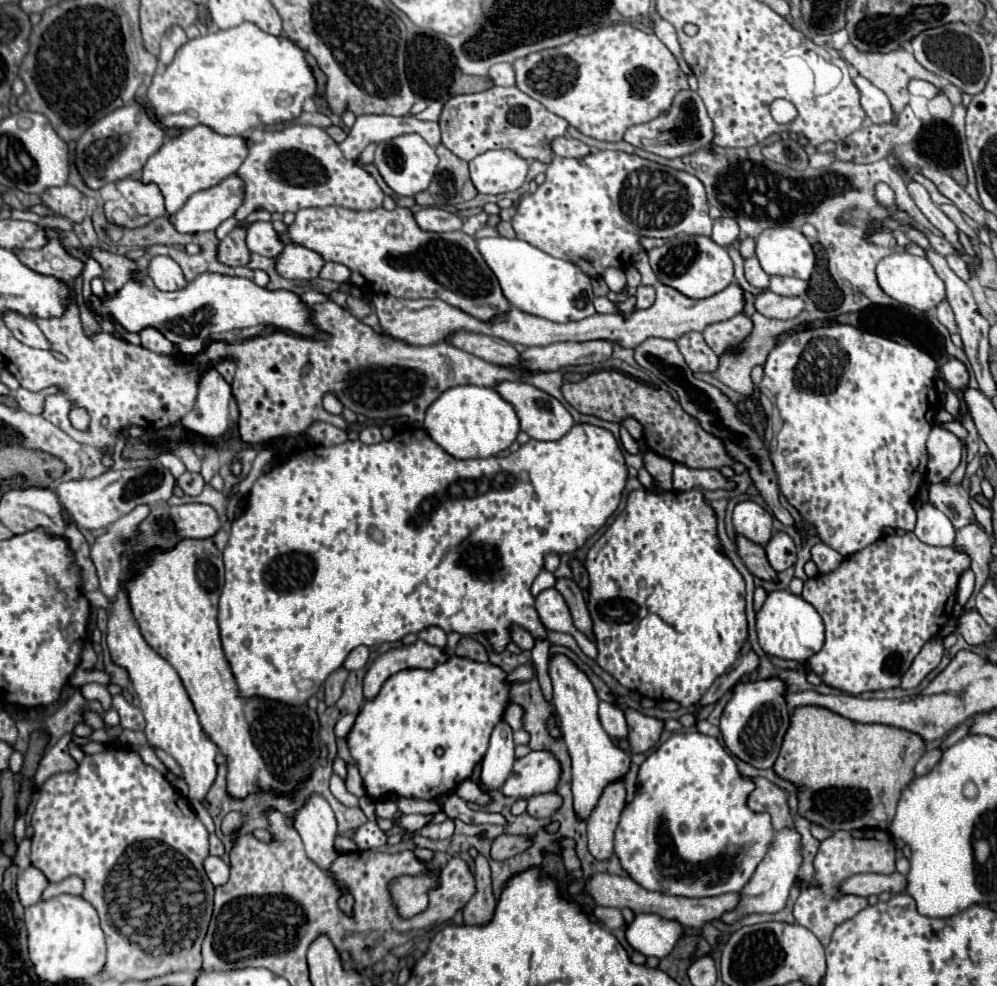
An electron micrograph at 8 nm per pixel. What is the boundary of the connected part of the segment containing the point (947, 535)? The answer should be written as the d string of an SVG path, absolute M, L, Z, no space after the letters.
M925 502L919 510L917 510L917 526L915 526L915 536L929 544L929 546L953 546L955 544L955 528L949 522L949 518L937 510L935 506L931 506L929 502Z

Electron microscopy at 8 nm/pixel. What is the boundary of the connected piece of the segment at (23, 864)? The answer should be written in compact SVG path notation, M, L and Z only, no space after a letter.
M25 836L21 842L19 842L19 848L17 848L17 856L15 856L15 864L19 866L19 870L25 870L31 860L29 860L29 848L31 848L31 840Z

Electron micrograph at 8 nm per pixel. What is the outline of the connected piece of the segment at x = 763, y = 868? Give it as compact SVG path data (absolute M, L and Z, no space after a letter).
M785 828L785 830L775 834L771 850L763 858L763 862L757 866L757 870L751 876L751 880L739 892L739 904L733 910L727 910L721 916L721 922L727 924L727 926L733 926L735 922L739 922L741 918L751 916L751 914L773 914L773 912L783 910L785 902L789 898L789 890L793 886L793 880L799 874L799 868L801 868L801 842L799 842L799 834L795 832L795 828L791 828L791 830Z

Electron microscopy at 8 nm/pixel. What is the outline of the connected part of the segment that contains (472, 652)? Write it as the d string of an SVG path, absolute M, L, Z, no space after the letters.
M461 638L461 642L455 648L455 656L467 658L467 660L473 660L473 662L487 662L485 648L479 642L475 642L473 638Z

